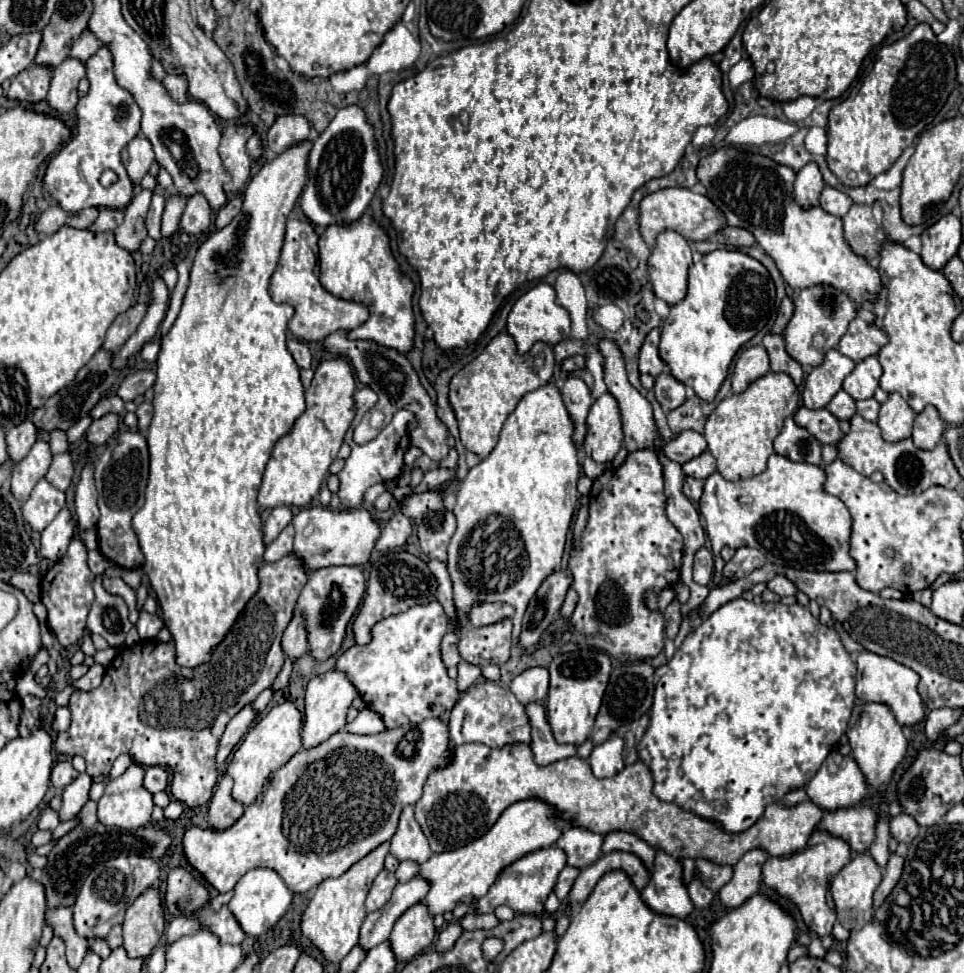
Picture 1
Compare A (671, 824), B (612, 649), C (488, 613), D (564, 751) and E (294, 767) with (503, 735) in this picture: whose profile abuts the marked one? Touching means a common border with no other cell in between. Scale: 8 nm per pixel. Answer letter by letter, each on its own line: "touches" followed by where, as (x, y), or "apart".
A: touches (490, 746)
B: apart
C: apart
D: touches (530, 724)
E: touches (449, 733)

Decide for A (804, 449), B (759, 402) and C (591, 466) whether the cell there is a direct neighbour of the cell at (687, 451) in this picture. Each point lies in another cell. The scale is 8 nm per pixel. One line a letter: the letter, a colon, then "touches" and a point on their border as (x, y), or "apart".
A: apart
B: touches (705, 440)
C: apart

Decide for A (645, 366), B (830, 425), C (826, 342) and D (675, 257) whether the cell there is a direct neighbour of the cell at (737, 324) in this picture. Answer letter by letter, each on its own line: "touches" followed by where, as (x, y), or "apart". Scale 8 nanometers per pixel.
A: touches (658, 350)
B: apart
C: apart
D: touches (687, 285)

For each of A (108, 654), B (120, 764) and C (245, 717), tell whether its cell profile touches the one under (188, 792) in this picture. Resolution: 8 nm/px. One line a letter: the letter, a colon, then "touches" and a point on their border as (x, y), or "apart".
A: touches (112, 660)
B: touches (116, 758)
C: touches (222, 734)

